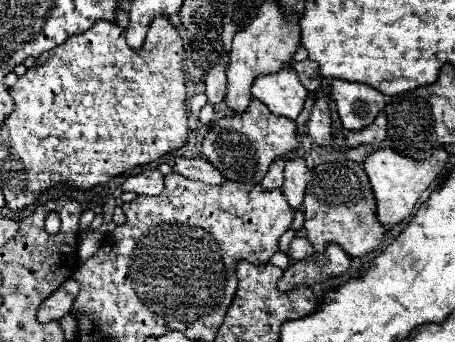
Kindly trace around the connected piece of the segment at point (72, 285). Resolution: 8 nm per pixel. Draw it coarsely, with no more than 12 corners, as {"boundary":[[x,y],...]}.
{"boundary":[[69,279],[57,293],[41,303],[37,321],[59,321],[71,313],[79,293]]}

